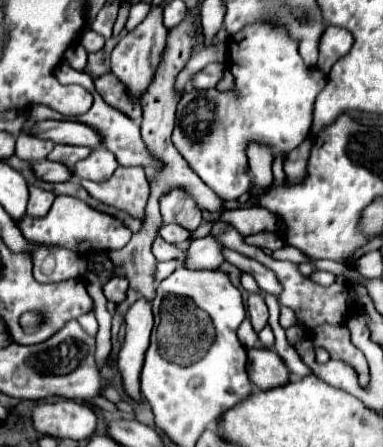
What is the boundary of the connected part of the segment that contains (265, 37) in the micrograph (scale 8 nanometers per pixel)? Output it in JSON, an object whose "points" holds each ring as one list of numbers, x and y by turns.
{"points":[[254,24,252,28,244,28,244,32,238,32,236,36,230,36,230,72,236,76,236,92,218,92,218,90,198,90,198,92,186,92,178,104,176,110,176,126,174,126,174,134,172,134,172,142,178,148,178,152,182,154,182,158,188,162,188,166,204,180,204,184,208,184,222,200,234,202,240,200,240,196,244,196,250,188,250,174,248,174,248,158,246,158,246,142,254,140,260,144,270,144,274,148,274,156,280,156,284,152,294,150,296,146,300,146,304,142,304,138,310,132,312,126,312,110,314,110,314,100,316,96,324,90,328,76,324,72,320,72,316,66,306,66,304,60,300,60,300,54,296,52,296,44,292,44,292,40,288,40,286,32,280,32,280,28,268,28,268,24]]}

